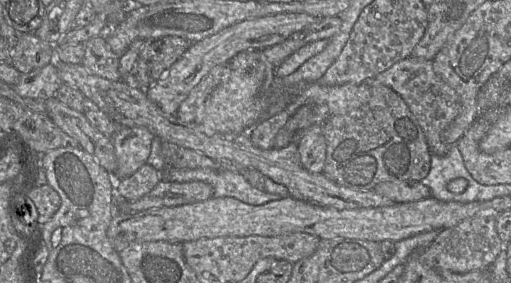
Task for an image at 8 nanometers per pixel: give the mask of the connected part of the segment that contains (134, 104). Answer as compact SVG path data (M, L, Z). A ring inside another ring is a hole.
M58 63L58 74L63 84L78 89L85 98L94 102L110 119L120 125L145 127L163 141L196 150L214 161L230 161L241 168L257 169L275 182L286 186L289 194L295 199L337 209L384 207L394 204L389 198L374 190L352 190L336 184L323 172L308 171L301 163L297 142L292 142L284 148L260 149L252 143L248 133L204 132L195 124L181 122L176 115L165 113L147 97L145 89L137 87L133 82L110 81L89 73L82 65L67 63Z

